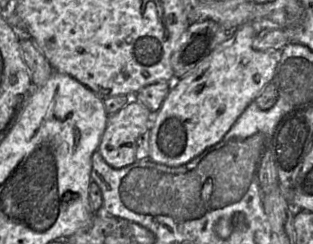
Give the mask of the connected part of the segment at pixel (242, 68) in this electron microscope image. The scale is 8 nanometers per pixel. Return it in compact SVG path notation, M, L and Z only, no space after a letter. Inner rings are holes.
M251 24L235 29L233 36L213 50L197 67L180 79L169 91L151 122L149 159L169 167L184 165L218 143L245 108L272 82L279 62L279 52L256 51L252 43L257 33Z

